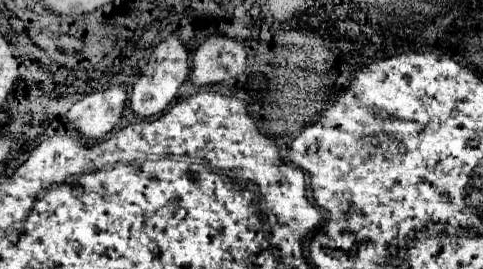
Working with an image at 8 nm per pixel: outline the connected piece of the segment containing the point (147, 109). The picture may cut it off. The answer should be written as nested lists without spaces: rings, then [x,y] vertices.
[[[170,35],[168,39],[164,39],[152,53],[152,61],[150,67],[146,69],[146,73],[136,81],[136,85],[132,87],[132,93],[128,97],[130,101],[130,109],[134,115],[138,115],[140,119],[148,119],[148,117],[156,117],[162,111],[166,111],[166,107],[174,101],[174,97],[178,95],[178,87],[186,81],[188,71],[190,71],[190,55],[184,47],[184,43],[178,39],[178,35]]]

